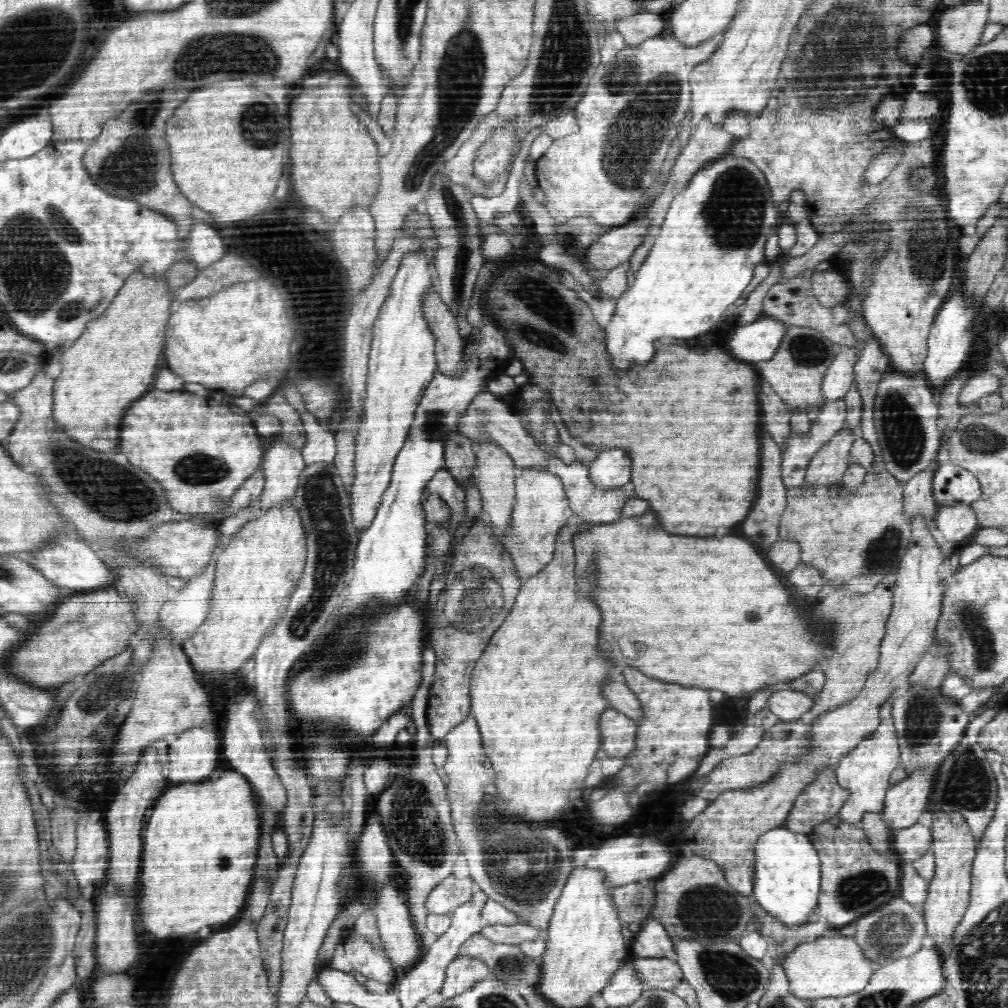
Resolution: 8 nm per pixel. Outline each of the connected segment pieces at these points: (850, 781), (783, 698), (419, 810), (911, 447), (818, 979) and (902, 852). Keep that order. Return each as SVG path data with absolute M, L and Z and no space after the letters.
M893 697L887 701L885 709L879 714L881 722L878 728L872 733L868 733L868 736L862 738L853 749L850 749L850 752L846 756L837 761L836 768L834 768L835 779L838 785L851 793L850 798L840 808L837 816L842 821L852 823L856 826L862 824L862 820L864 820L866 814L882 814L884 812L886 792L890 788L890 774L894 772L894 768L896 768L896 764L900 760L895 723L892 720L893 715L891 714L893 708L892 699Z
M787 687L782 692L774 692L767 702L768 709L776 714L780 721L786 722L801 720L814 706L811 696Z
M430 735L426 748L420 749L418 752L418 766L410 770L408 776L400 776L392 782L392 786L380 794L378 800L378 814L382 818L384 830L386 830L386 841L390 845L394 860L398 860L398 865L406 870L408 876L407 884L407 903L410 907L410 915L412 921L415 922L415 928L422 941L422 954L418 954L418 958L406 966L405 969L396 969L397 974L392 984L389 985L389 991L399 994L402 981L409 976L410 971L418 966L419 962L428 953L430 946L434 944L437 938L446 934L446 930L450 928L451 916L440 915L428 912L426 908L426 898L428 894L444 880L452 874L452 866L458 860L460 848L458 848L458 840L454 834L454 826L452 822L440 822L440 820L450 820L450 804L446 797L446 790L442 786L440 776L434 770L432 764L432 746L435 744L434 737Z
M890 368L877 384L874 427L878 433L881 457L886 462L885 469L902 482L908 482L939 458L941 432L936 423L939 412L935 391L922 372L912 375Z
M826 934L815 938L812 942L799 944L784 960L784 969L789 978L789 990L793 996L800 999L816 1000L830 996L843 997L857 993L869 984L873 972L878 969L874 959L864 955L864 949L853 936L843 936L840 934Z
M914 823L894 833L893 852L903 864L920 858L924 853L930 852L933 832L930 827Z

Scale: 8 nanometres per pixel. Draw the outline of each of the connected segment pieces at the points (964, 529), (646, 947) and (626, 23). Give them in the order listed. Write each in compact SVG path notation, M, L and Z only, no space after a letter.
M965 504L938 507L937 513L931 518L935 520L942 536L949 541L969 540L980 528L973 510Z
M652 916L642 922L639 932L632 941L630 954L637 958L673 957L673 940L665 927Z
M638 12L630 18L620 20L616 25L628 47L638 46L646 39L658 37L667 32L662 14Z

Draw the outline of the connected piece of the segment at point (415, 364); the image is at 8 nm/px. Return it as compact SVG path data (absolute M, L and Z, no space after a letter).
M420 250L416 254L408 254L402 260L402 266L392 284L392 294L381 310L376 326L374 326L373 342L370 345L368 357L368 370L366 376L366 394L364 394L364 418L362 426L358 426L360 434L355 434L355 456L354 471L351 480L352 487L352 523L358 528L370 526L376 516L382 494L390 484L390 470L394 464L398 452L402 450L406 438L413 423L415 412L433 376L437 373L437 362L435 359L436 336L428 327L424 313L422 313L424 294L430 290L437 289L437 278L434 279L428 266L432 260L428 257L428 250Z

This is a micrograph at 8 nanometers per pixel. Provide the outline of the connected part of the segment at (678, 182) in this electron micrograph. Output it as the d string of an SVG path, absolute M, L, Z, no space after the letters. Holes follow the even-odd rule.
M702 122L698 126L698 130L693 130L693 136L685 136L685 141L682 145L681 153L677 156L674 167L669 174L669 181L664 186L662 193L651 202L649 207L645 210L645 218L650 221L648 226L648 234L642 241L642 244L638 245L638 248L632 253L632 256L627 260L632 274L637 274L638 268L642 266L643 260L647 256L647 252L650 251L652 243L656 236L659 234L659 227L662 226L662 221L670 208L674 198L680 194L682 190L686 189L686 186L690 184L692 178L700 172L704 167L716 162L719 158L725 157L729 154L731 146L735 143L734 136L726 130L712 130L712 124L710 122ZM688 138L688 140L686 140Z

